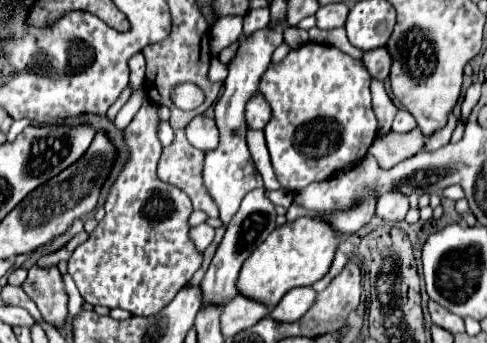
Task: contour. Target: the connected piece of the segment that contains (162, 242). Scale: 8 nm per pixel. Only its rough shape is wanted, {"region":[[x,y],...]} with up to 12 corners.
{"region":[[157,106],[123,130],[105,218],[67,260],[85,302],[151,316],[203,262],[157,178]]}

